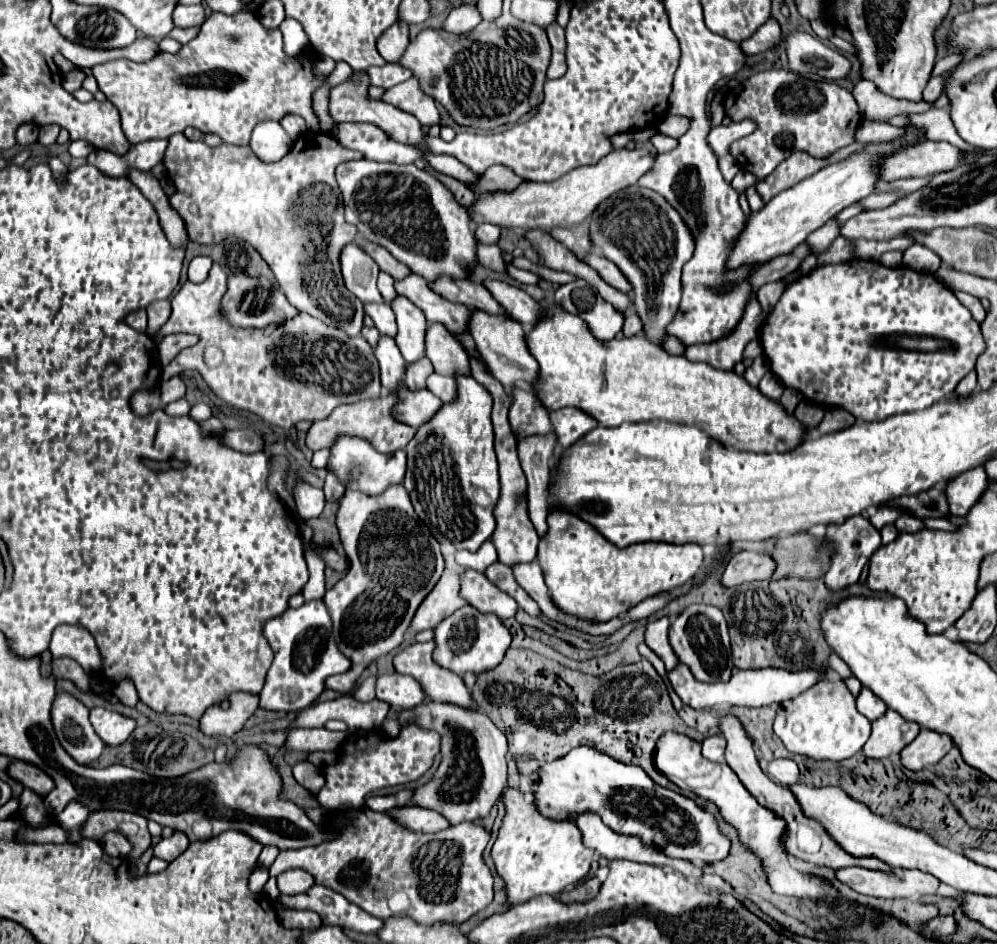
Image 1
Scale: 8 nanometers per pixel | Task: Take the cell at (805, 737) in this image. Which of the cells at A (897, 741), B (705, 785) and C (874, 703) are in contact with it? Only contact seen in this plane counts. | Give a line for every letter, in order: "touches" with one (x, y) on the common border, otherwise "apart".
A: touches (868, 736)
B: apart
C: touches (860, 712)

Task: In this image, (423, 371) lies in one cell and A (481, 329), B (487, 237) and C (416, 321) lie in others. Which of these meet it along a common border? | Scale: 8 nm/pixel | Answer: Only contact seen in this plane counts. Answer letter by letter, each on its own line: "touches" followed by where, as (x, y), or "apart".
A: apart
B: apart
C: touches (417, 359)

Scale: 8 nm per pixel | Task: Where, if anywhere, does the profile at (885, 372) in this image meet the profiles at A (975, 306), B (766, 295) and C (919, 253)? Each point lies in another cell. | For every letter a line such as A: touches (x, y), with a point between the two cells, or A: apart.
A: touches (966, 307)
B: touches (778, 300)
C: touches (916, 269)

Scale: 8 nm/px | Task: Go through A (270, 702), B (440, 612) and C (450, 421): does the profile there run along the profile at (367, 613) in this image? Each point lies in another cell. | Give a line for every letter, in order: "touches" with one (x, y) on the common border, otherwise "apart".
A: touches (335, 644)
B: touches (420, 604)
C: touches (418, 515)

